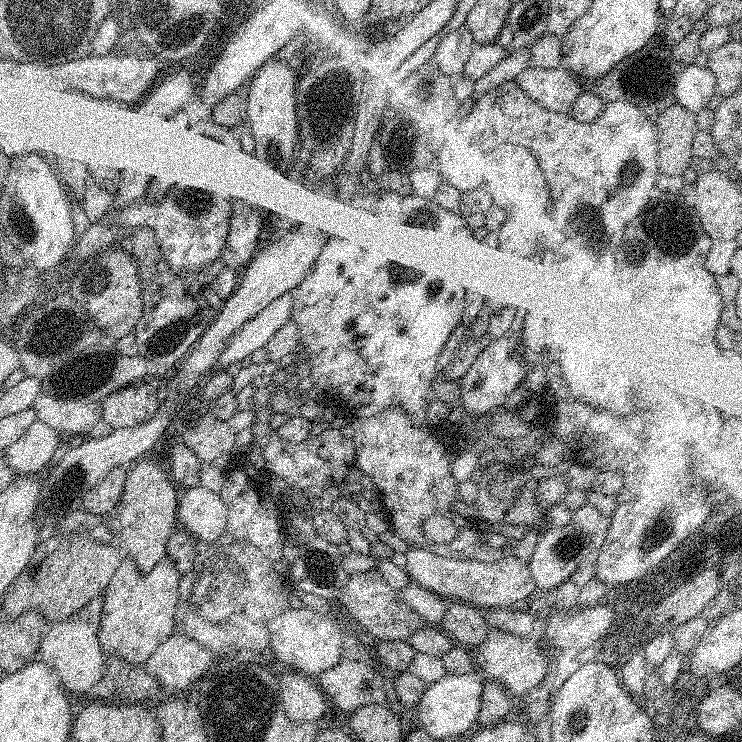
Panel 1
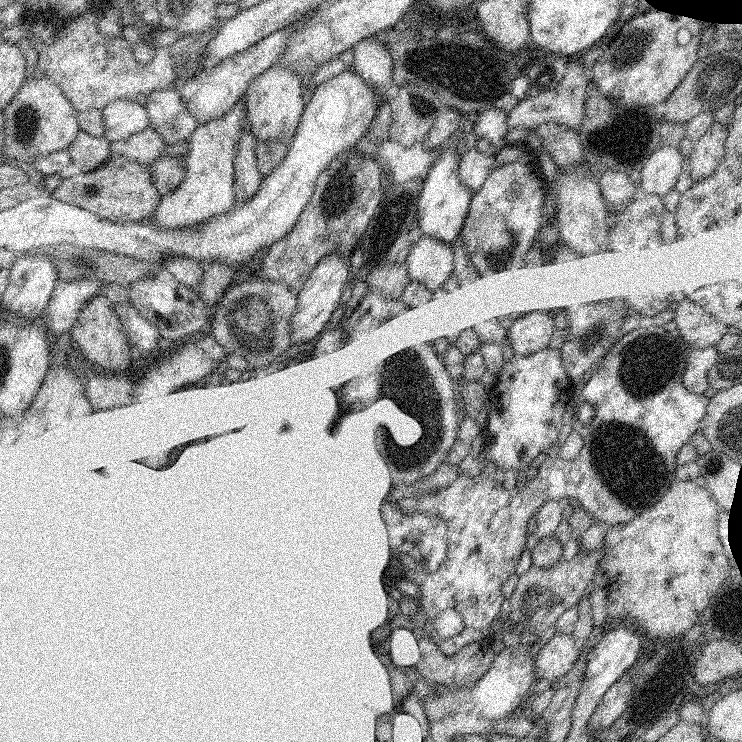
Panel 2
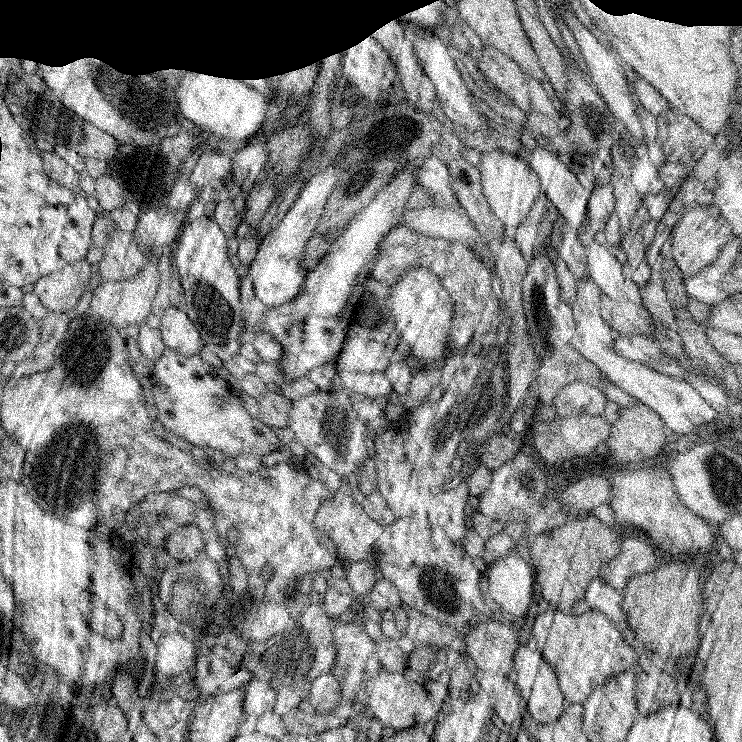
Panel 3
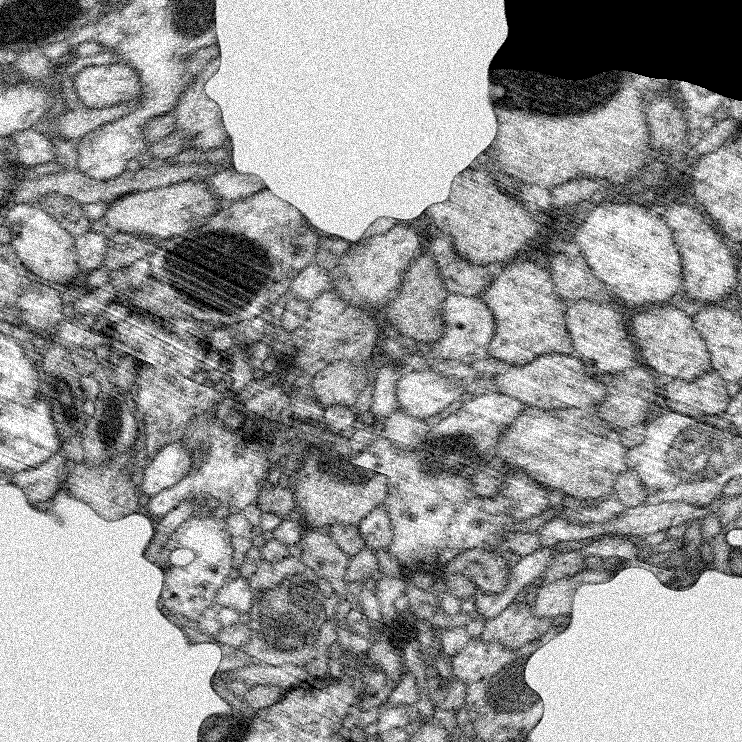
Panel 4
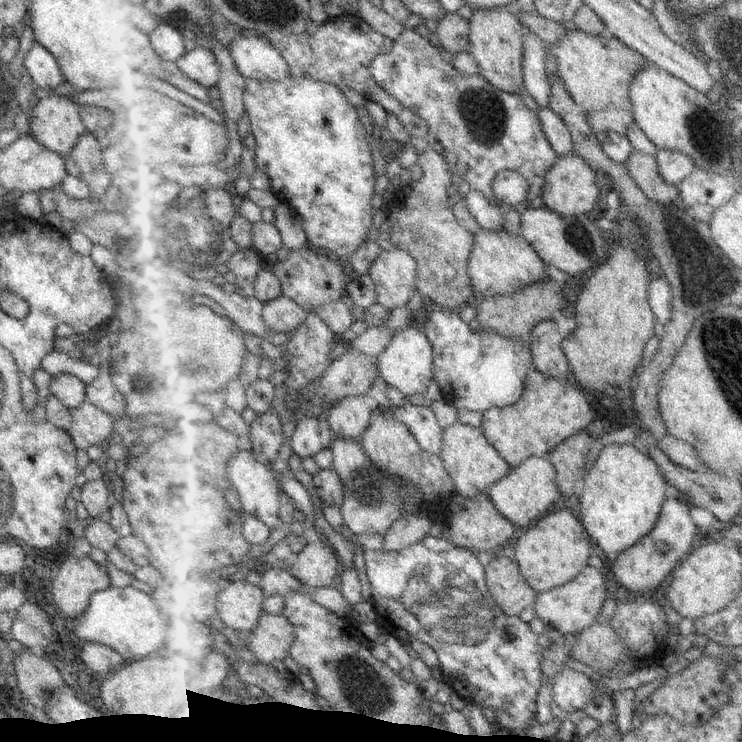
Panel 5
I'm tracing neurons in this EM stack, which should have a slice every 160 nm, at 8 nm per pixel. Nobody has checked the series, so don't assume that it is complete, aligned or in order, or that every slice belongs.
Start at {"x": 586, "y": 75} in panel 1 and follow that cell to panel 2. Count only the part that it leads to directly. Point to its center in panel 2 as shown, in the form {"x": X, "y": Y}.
{"x": 643, "y": 66}

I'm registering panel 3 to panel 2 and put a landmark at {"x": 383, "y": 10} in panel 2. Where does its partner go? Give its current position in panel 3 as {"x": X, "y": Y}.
{"x": 396, "y": 93}

